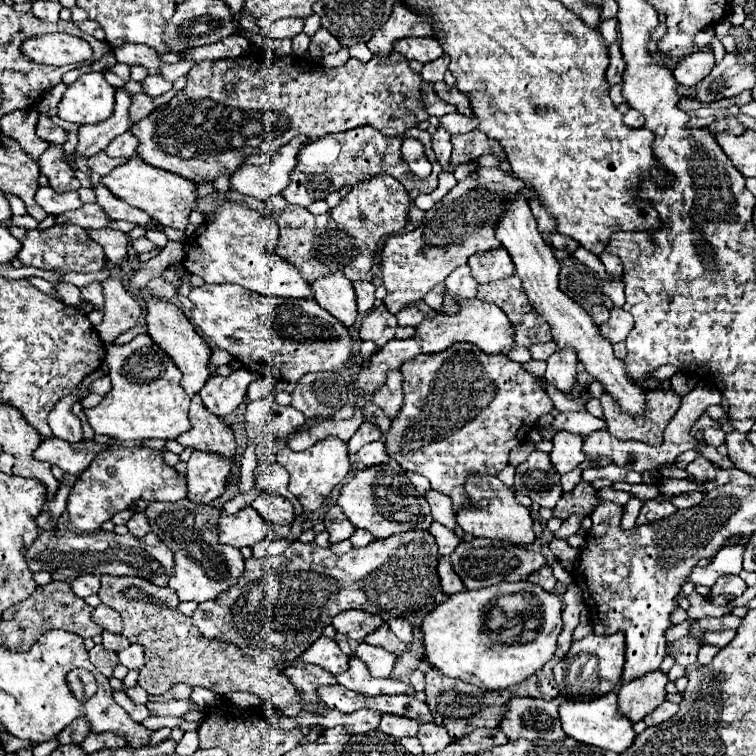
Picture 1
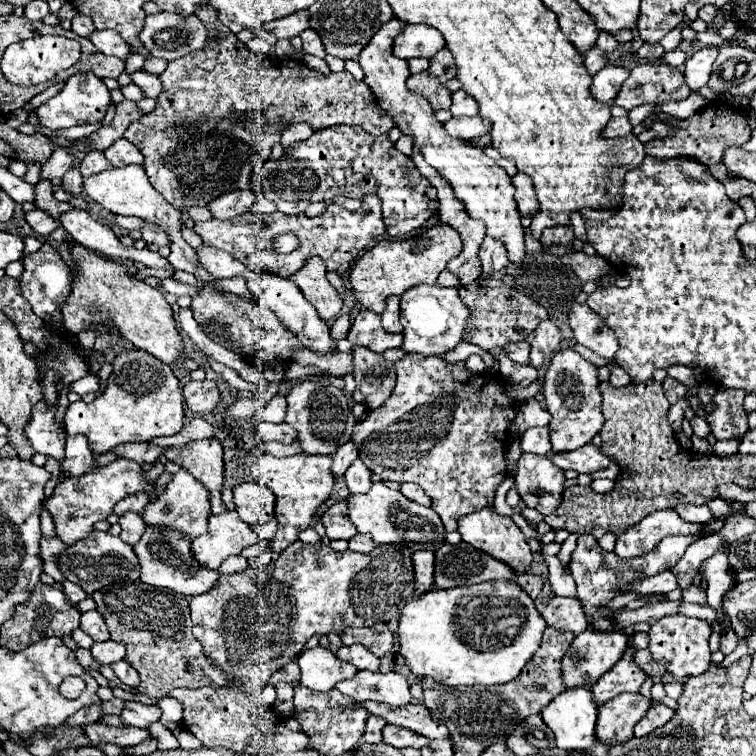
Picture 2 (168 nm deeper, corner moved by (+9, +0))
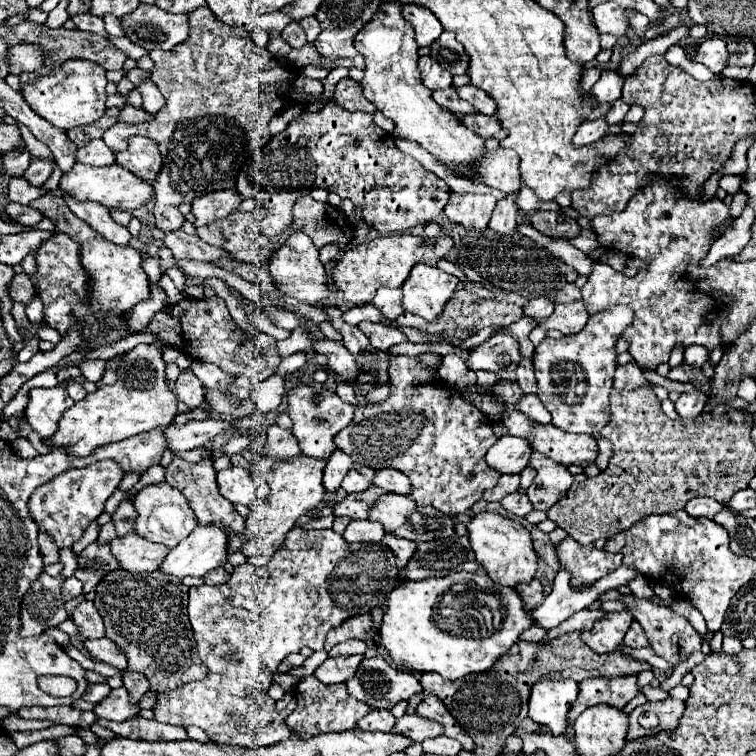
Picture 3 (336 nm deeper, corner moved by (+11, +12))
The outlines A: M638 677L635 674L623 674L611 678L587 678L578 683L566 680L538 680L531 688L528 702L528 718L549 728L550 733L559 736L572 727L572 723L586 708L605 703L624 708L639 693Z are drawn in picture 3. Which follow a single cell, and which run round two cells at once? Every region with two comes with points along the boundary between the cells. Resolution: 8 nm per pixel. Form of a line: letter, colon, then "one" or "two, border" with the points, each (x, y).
A: two, border (580, 683), (578, 694), (568, 710), (567, 716), (572, 722)

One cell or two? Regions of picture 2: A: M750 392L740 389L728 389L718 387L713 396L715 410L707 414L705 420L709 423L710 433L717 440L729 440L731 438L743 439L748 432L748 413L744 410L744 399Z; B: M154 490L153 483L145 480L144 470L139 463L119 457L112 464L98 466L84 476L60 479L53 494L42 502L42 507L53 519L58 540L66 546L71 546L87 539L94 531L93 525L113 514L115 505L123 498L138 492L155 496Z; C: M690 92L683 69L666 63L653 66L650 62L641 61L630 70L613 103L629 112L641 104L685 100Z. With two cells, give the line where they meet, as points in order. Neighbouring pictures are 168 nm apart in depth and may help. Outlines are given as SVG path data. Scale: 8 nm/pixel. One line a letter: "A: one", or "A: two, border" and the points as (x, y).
A: one
B: one
C: one

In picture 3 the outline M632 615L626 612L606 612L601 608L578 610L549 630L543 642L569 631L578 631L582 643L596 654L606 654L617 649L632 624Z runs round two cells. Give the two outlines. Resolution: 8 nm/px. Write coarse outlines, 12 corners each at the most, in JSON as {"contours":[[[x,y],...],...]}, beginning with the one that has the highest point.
{"contours":[[[584,608],[549,630],[542,641],[569,631],[590,630],[607,616],[605,610]],[[610,612],[579,634],[596,654],[617,649],[632,615]]]}

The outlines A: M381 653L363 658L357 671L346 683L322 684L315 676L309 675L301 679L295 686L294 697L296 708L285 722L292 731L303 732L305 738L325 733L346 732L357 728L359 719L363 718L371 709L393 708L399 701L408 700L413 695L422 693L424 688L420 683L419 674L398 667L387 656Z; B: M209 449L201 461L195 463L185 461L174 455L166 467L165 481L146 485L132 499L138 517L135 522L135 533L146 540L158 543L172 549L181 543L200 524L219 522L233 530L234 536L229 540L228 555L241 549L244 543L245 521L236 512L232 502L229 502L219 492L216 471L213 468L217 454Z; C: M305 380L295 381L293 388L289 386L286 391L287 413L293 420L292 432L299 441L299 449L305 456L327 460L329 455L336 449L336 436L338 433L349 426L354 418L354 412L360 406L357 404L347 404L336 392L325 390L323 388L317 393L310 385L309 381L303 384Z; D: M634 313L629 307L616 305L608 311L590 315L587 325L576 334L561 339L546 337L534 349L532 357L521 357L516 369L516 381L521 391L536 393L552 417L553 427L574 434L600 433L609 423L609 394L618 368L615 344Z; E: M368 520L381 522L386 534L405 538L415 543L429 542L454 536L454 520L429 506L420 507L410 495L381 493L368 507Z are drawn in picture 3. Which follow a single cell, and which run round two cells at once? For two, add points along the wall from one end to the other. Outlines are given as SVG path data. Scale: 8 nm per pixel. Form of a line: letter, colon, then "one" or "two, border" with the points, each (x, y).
A: two, border (346, 683), (346, 688), (371, 708)
B: two, border (164, 481), (175, 487), (188, 501), (188, 505), (198, 524)
C: one
D: two, border (531, 358), (536, 380), (536, 392)
E: one

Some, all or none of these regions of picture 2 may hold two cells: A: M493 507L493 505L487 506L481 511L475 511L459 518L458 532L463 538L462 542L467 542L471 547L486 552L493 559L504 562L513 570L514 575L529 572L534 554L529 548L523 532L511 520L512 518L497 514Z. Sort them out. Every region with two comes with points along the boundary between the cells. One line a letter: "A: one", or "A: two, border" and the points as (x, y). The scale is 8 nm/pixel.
A: one

